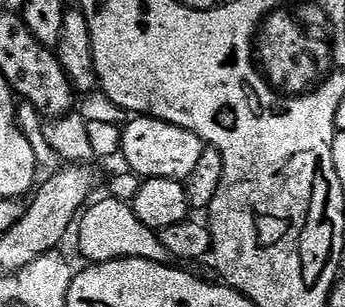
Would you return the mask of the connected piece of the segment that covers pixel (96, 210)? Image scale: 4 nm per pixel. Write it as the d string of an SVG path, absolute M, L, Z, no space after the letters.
M104 197L96 203L90 202L88 206L82 210L79 216L79 222L75 227L75 235L77 231L77 247L81 250L81 255L90 264L110 263L116 259L142 259L143 261L155 261L156 263L169 263L170 258L167 249L163 249L158 232L153 231L147 225L143 225L143 221L139 221L139 217L135 217L132 206L128 203L121 203L110 197Z

